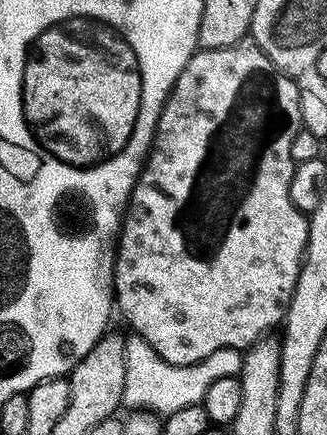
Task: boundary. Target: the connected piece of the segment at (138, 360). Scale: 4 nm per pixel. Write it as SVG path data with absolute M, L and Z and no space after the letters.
M129 336L125 338L125 383L123 384L123 402L126 407L131 406L134 411L152 411L158 416L164 416L171 412L179 412L179 408L196 406L204 403L207 388L215 384L220 378L235 378L241 373L241 360L243 354L240 350L223 348L219 352L211 352L203 360L199 360L190 366L172 366L167 364L157 353L147 345L142 338Z

